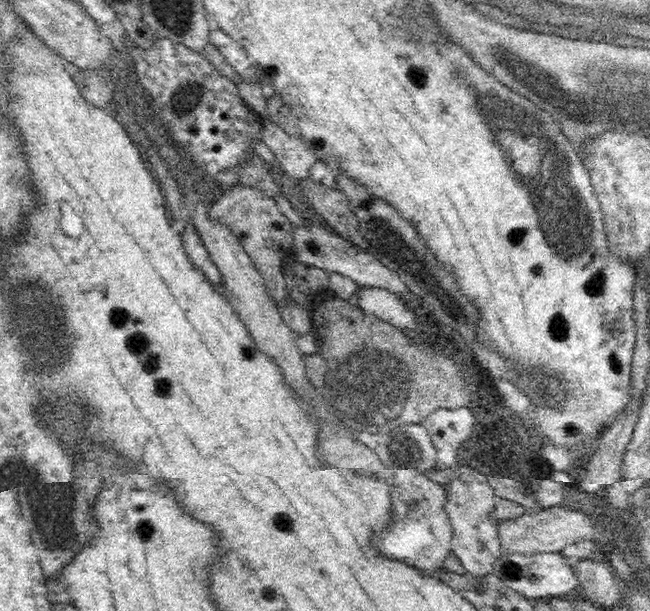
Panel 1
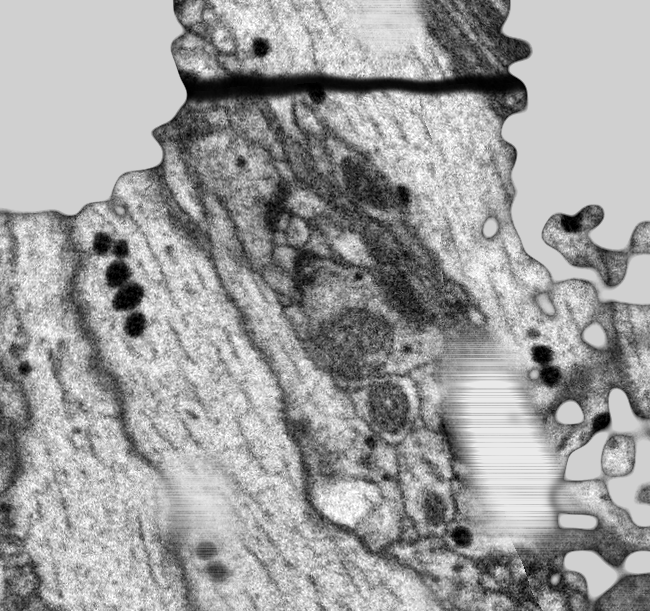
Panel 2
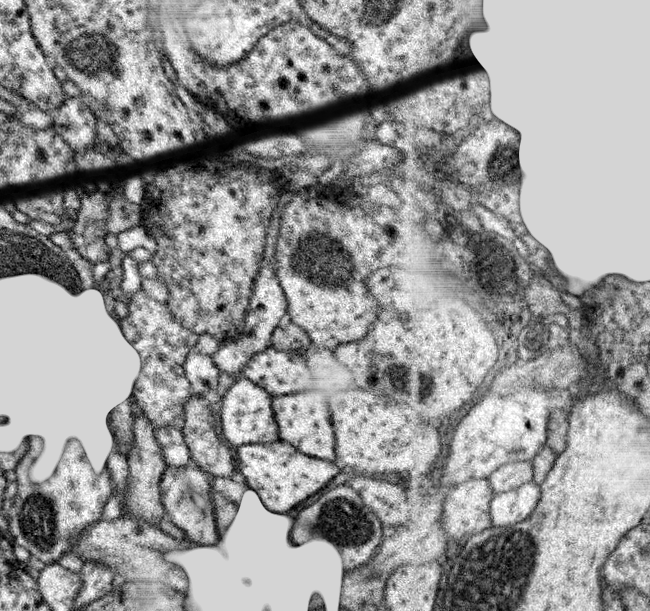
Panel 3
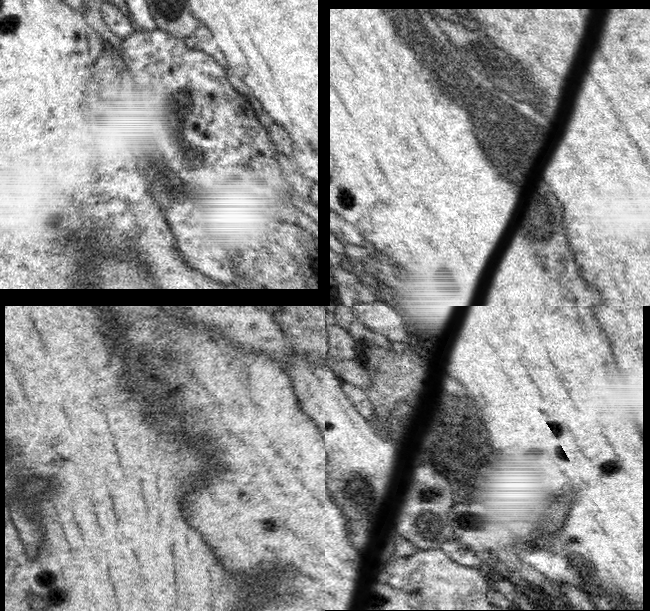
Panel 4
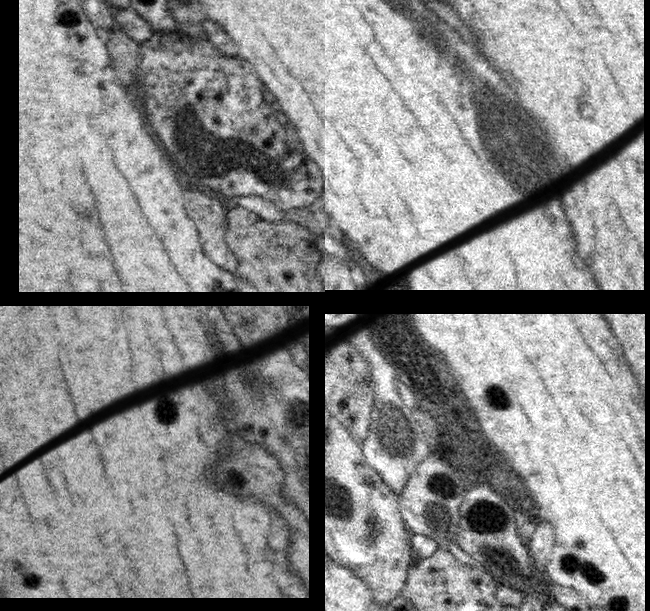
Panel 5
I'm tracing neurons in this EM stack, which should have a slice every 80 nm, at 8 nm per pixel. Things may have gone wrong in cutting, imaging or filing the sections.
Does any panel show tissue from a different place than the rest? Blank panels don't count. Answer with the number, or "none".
3

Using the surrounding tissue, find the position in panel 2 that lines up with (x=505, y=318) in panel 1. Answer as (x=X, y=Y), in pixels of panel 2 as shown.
(x=479, y=244)

